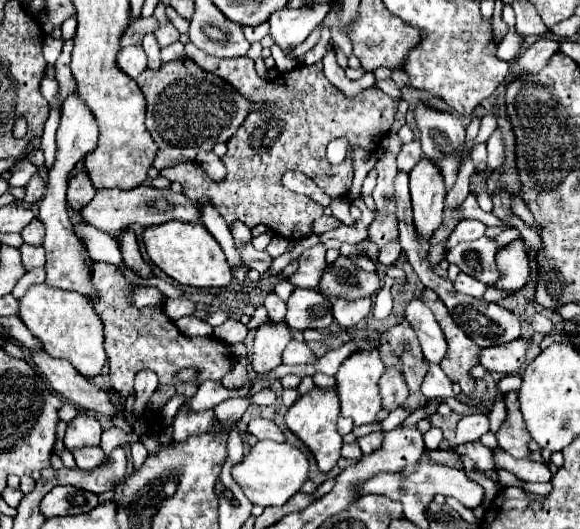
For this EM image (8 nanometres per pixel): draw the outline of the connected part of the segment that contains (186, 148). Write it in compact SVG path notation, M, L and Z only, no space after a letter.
M186 57L162 63L158 71L146 69L136 83L146 97L146 129L158 145L154 159L156 169L194 161L198 153L212 151L220 141L226 143L250 111L264 107L246 101L238 91L234 91L234 87L224 83L220 77L198 69L198 65Z

